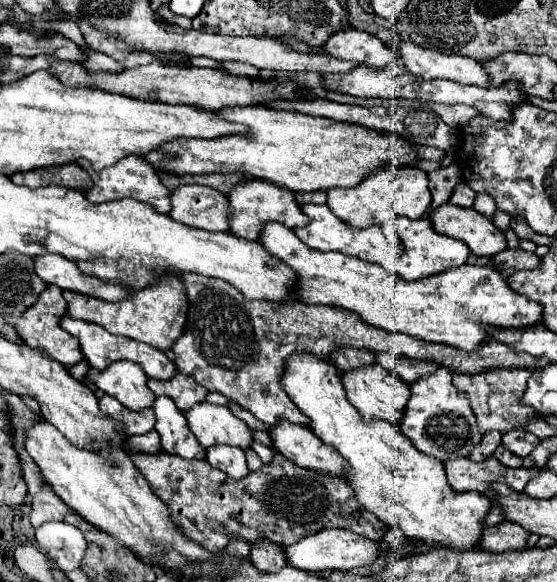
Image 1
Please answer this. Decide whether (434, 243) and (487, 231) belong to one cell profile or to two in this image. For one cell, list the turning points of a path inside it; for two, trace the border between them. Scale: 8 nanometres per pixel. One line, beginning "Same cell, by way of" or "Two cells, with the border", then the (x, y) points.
Two cells, with the border (428, 216), (430, 221), (432, 222), (433, 228), (439, 234), (444, 234), (449, 238), (454, 238), (455, 240), (463, 241), (469, 247), (470, 253)

